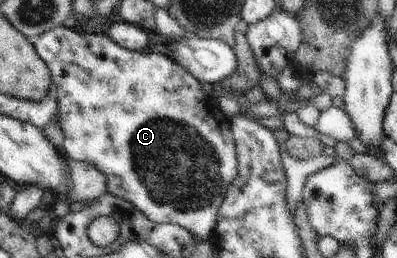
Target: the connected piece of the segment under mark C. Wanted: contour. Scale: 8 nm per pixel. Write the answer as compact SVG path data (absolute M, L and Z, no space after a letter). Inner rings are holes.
M65 25L57 26L39 37L30 38L38 56L46 63L52 76L51 90L55 93L57 102L56 123L64 133L62 152L68 160L82 161L93 164L94 168L105 174L107 178L107 192L114 196L126 199L134 204L140 212L146 215L148 220L156 223L172 223L182 226L195 238L195 241L208 241L215 231L219 210L225 199L228 187L239 173L237 150L234 135L231 129L231 119L226 117L220 110L218 99L213 95L205 95L201 82L196 80L187 70L183 69L176 61L168 55L160 53L139 53L129 51L116 44L116 41L105 34L80 34Z

